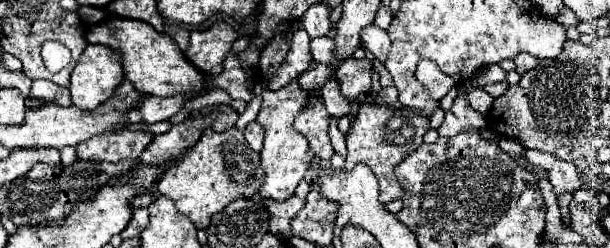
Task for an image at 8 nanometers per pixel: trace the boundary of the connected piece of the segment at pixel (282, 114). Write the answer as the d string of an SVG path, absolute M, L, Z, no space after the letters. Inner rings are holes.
M297 81L289 83L287 87L279 91L263 91L263 103L261 111L257 115L257 123L265 129L265 145L261 149L261 169L265 173L265 181L259 189L259 195L263 199L275 199L275 201L285 201L295 193L297 183L305 177L309 163L311 163L311 153L309 153L309 141L293 129L293 119L297 113L303 109L307 99L307 91L301 91Z

